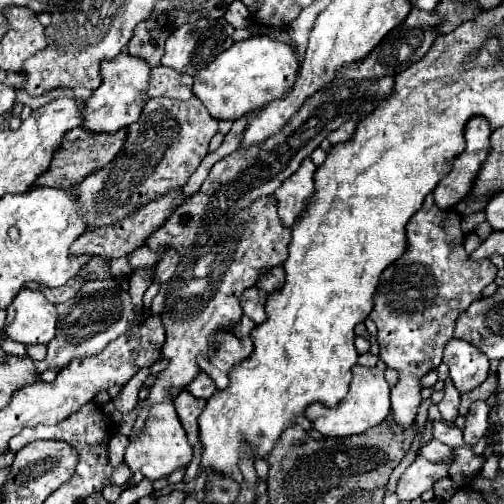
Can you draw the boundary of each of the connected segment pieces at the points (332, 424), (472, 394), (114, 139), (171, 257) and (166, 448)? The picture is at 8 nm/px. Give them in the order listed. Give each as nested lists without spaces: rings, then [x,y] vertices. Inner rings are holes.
[[[353,367],[353,381],[349,387],[347,397],[335,405],[333,409],[325,409],[323,403],[311,403],[307,405],[305,417],[311,421],[313,429],[319,431],[325,437],[347,437],[355,433],[363,433],[375,425],[379,425],[391,411],[389,403],[389,383],[383,377],[383,371],[377,367]]]
[[[497,361],[491,363],[489,377],[487,377],[487,381],[483,385],[479,385],[477,389],[461,395],[461,409],[459,409],[459,413],[465,415],[469,411],[469,407],[471,407],[471,403],[475,403],[475,401],[487,401],[495,391],[497,391]]]
[[[71,129],[71,133],[67,133],[63,139],[63,149],[59,149],[55,161],[51,161],[51,169],[47,169],[47,173],[43,173],[43,177],[39,177],[35,185],[71,187],[75,183],[81,183],[89,173],[103,169],[107,163],[111,163],[119,153],[119,149],[123,147],[125,139],[127,139],[125,129],[119,129],[115,133],[89,133],[85,129]]]
[[[165,249],[161,261],[157,263],[157,271],[155,271],[155,275],[153,275],[153,281],[165,283],[165,281],[175,273],[179,261],[181,261],[181,257],[179,257],[177,249]]]
[[[161,401],[159,405],[153,405],[151,417],[147,417],[147,425],[143,425],[143,433],[139,433],[139,441],[129,441],[125,449],[125,463],[131,467],[131,471],[141,471],[151,481],[159,477],[169,477],[177,467],[189,465],[191,457],[193,457],[193,449],[175,413],[173,401]]]

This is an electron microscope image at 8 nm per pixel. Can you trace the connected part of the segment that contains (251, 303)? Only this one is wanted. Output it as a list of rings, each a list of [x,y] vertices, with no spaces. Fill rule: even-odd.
[[[253,285],[251,289],[247,289],[243,293],[243,297],[241,297],[243,313],[249,319],[253,319],[257,325],[267,319],[267,315],[265,315],[265,299],[267,299],[267,295],[257,285]]]

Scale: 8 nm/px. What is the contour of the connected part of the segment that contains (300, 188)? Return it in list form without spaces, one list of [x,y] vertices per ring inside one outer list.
[[[305,157],[303,165],[291,177],[287,177],[287,181],[283,181],[283,185],[275,191],[275,197],[279,201],[279,217],[287,227],[295,223],[297,215],[305,207],[305,199],[309,199],[315,191],[313,185],[315,169],[317,167],[313,165],[311,157]]]

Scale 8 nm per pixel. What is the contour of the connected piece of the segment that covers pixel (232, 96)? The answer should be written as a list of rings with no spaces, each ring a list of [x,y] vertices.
[[[265,35],[233,43],[193,77],[193,95],[207,107],[211,117],[235,121],[263,105],[287,95],[297,79],[297,51]]]

